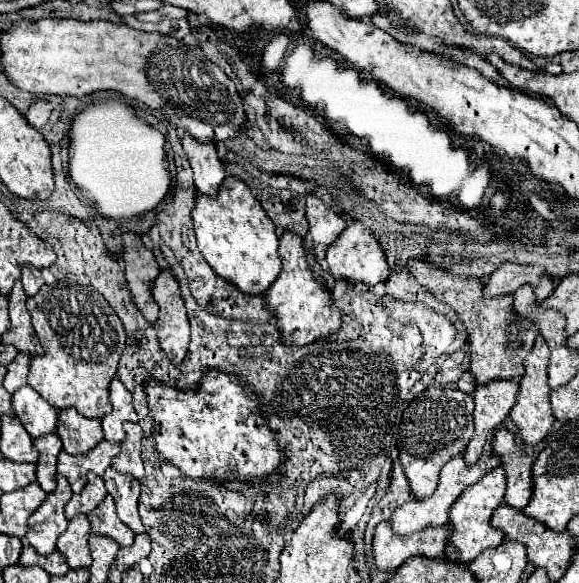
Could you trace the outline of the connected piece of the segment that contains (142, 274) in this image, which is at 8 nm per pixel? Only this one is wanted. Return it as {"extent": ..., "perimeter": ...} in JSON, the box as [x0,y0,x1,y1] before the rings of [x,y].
{"extent":[123,232,159,324],"perimeter":[[[125,232],[123,234],[123,242],[125,242],[125,278],[129,284],[129,290],[133,294],[133,302],[137,304],[137,308],[141,310],[141,314],[155,324],[159,308],[151,296],[151,288],[153,282],[159,274],[159,266],[155,262],[153,252],[149,252],[141,238],[137,234]]]}

